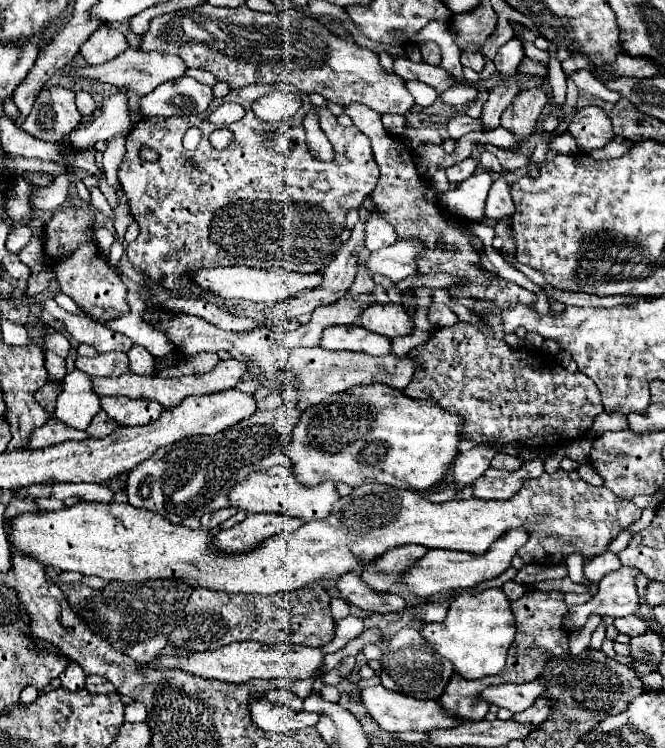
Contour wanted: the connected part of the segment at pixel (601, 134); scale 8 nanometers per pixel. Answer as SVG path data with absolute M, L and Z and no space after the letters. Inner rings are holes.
M586 106L578 110L570 122L570 134L582 150L604 148L612 138L612 122L600 106Z

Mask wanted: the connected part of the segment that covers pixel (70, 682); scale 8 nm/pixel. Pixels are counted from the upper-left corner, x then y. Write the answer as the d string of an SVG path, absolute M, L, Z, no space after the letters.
M68 662L68 668L60 674L62 686L66 690L70 690L70 692L84 688L84 678L86 678L86 674L84 674L84 670L76 662Z

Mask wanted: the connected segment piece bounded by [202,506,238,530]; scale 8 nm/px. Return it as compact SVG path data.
M228 506L228 508L222 508L222 510L214 510L214 512L208 512L202 516L202 528L204 530L212 530L216 526L220 526L224 520L228 520L230 516L234 516L238 510Z

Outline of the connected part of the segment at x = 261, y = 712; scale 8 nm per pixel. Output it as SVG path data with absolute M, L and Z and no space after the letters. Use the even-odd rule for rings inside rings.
M250 702L252 722L266 732L290 732L306 726L314 726L318 722L318 714L310 712L294 712L286 706L274 706L272 702Z

